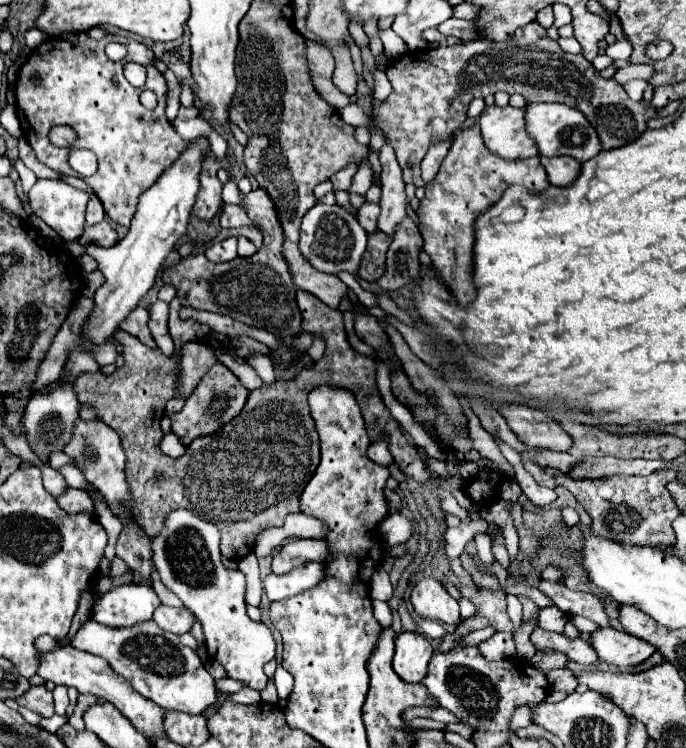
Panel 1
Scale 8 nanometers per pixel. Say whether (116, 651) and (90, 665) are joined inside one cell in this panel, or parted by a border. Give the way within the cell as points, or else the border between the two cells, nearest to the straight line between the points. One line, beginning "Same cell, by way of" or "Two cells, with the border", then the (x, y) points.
Two cells, with the border (70, 643), (71, 646), (79, 650), (84, 650), (107, 661), (111, 668), (127, 680), (141, 696), (144, 696), (147, 700), (152, 700), (166, 711)

